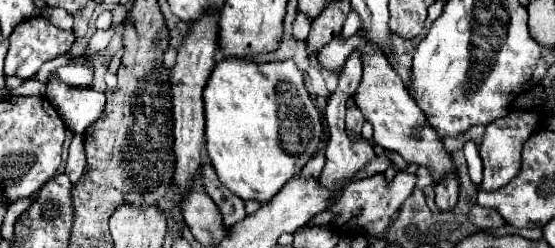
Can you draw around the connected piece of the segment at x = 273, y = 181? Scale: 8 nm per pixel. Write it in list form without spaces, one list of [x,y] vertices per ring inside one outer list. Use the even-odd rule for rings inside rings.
[[[220,61],[204,89],[206,149],[220,181],[244,201],[270,201],[314,155],[322,123],[294,61]]]

